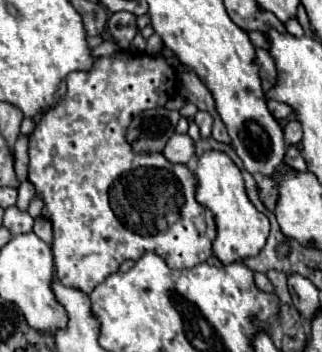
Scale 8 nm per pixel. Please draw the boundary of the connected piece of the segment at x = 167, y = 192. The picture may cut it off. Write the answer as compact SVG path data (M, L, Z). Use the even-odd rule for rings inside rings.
M119 52L115 56L109 58L99 58L93 66L91 72L73 72L67 76L67 96L49 112L43 114L43 118L39 120L39 124L33 128L31 136L29 136L29 182L35 186L35 198L43 200L43 212L45 218L51 220L53 226L53 256L55 256L55 270L57 270L57 278L63 286L73 286L75 290L81 290L85 294L91 294L93 288L97 284L101 284L109 274L117 272L119 264L123 260L139 260L145 252L155 252L157 256L165 258L169 268L193 268L201 262L205 262L211 256L211 244L217 236L217 228L215 228L215 218L213 212L205 206L201 206L195 200L195 190L197 190L197 182L193 182L193 172L183 166L183 164L173 164L169 162L165 156L161 156L159 152L141 156L137 154L129 142L125 140L125 130L129 126L129 122L141 114L143 110L151 110L157 104L165 104L167 102L167 72L173 72L171 66L163 60L163 58L153 58L149 54L141 54L141 52ZM195 220L201 220L203 226L197 228Z

